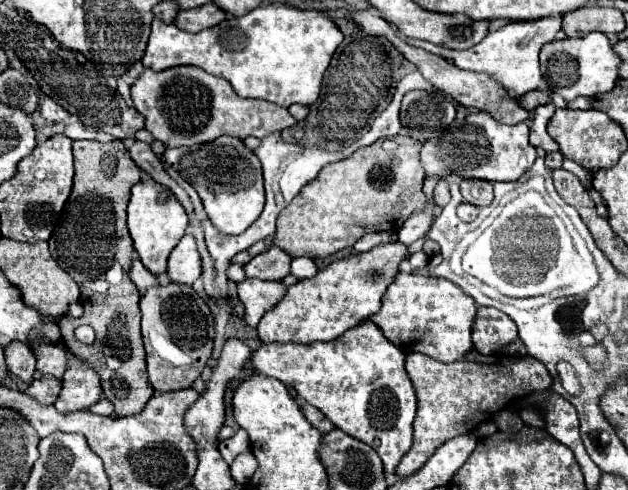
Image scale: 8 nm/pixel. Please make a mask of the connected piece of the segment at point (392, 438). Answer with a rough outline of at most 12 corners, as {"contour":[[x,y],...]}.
{"contour":[[371,320],[341,338],[263,344],[291,386],[395,474],[413,440],[405,352]]}

